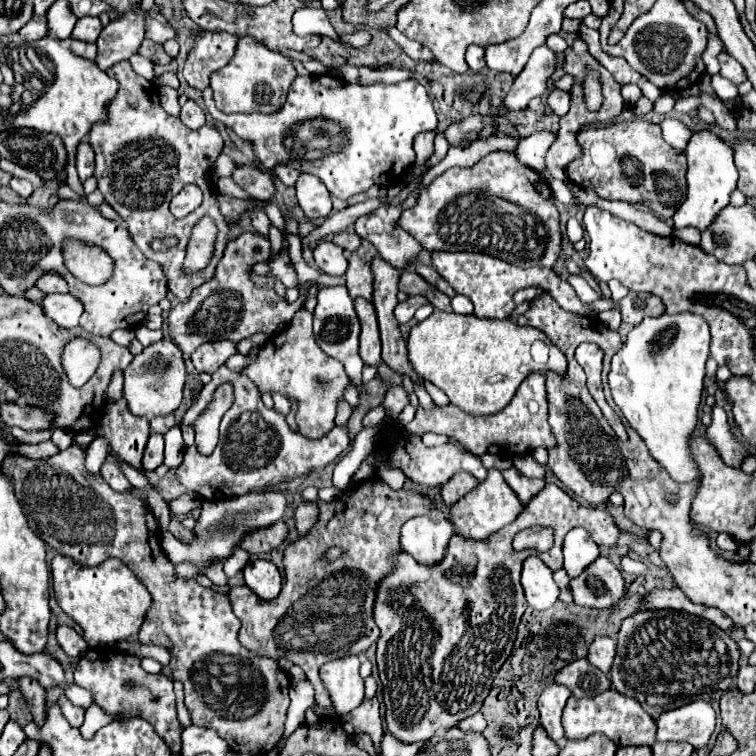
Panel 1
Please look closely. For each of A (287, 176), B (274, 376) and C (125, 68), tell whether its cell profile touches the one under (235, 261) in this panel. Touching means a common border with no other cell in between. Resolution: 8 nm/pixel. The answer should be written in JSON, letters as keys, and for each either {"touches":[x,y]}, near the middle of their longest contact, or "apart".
{"A":"apart","B":{"touches":[295,313]},"C":{"touches":[211,277]}}

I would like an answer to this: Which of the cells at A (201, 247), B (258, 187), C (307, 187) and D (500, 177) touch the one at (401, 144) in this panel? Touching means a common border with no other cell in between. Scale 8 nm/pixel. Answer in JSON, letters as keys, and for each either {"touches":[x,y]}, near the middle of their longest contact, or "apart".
{"A":"apart","B":{"touches":[265,169]},"C":{"touches":[320,181]},"D":"apart"}

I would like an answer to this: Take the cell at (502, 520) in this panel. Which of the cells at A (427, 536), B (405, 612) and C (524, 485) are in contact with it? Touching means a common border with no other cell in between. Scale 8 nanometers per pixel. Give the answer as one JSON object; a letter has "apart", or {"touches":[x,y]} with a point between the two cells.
{"A":{"touches":[451,526]},"B":{"touches":[489,535]},"C":{"touches":[512,489]}}

